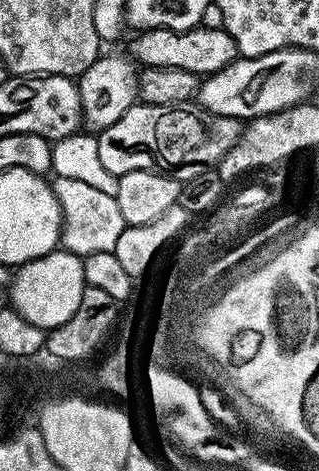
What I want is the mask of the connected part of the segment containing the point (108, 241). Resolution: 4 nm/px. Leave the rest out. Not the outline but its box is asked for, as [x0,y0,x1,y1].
[51,177,127,257]

